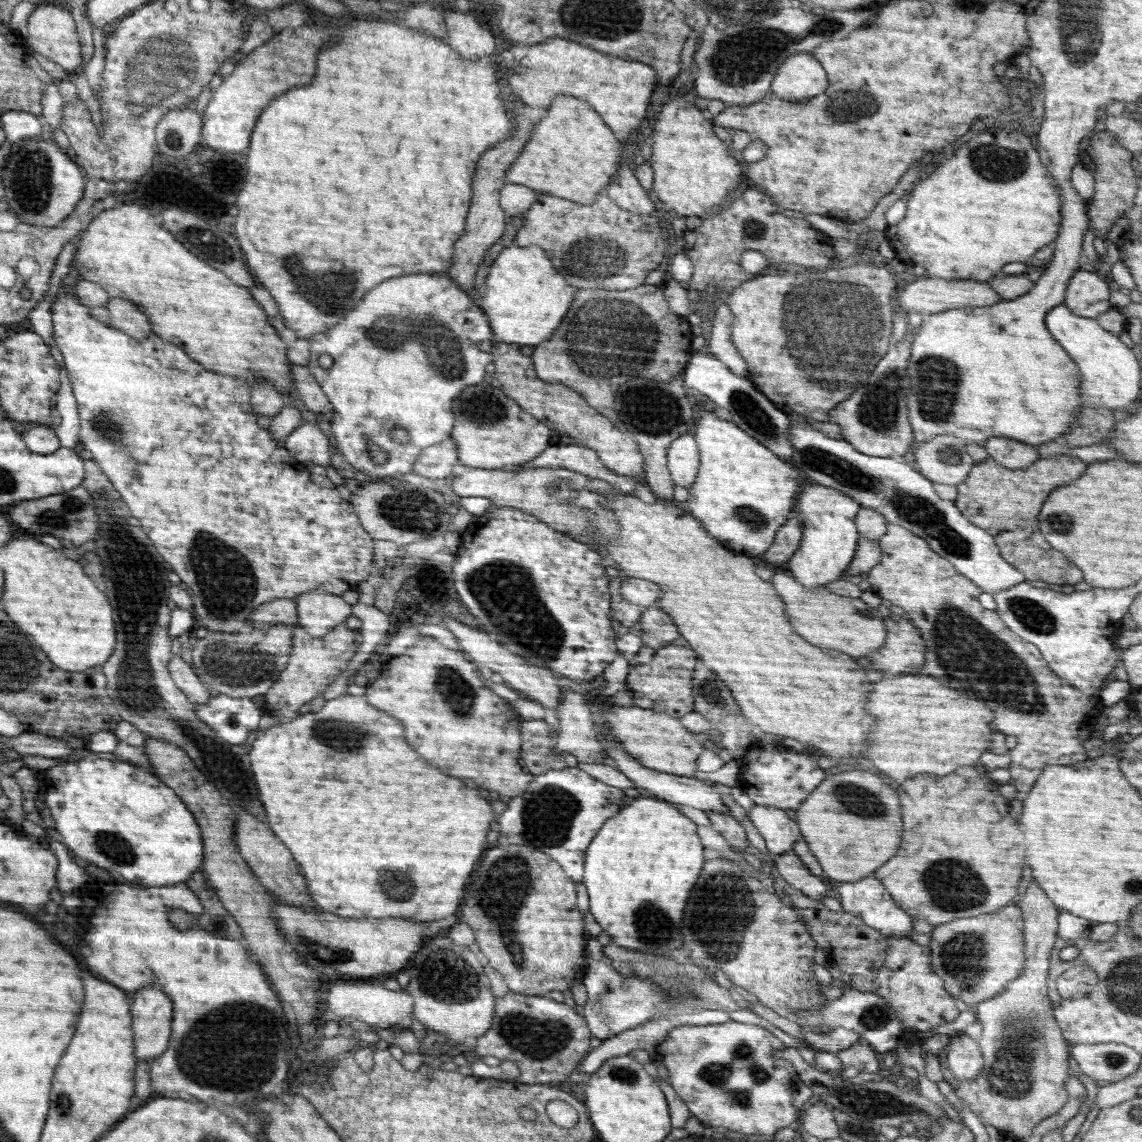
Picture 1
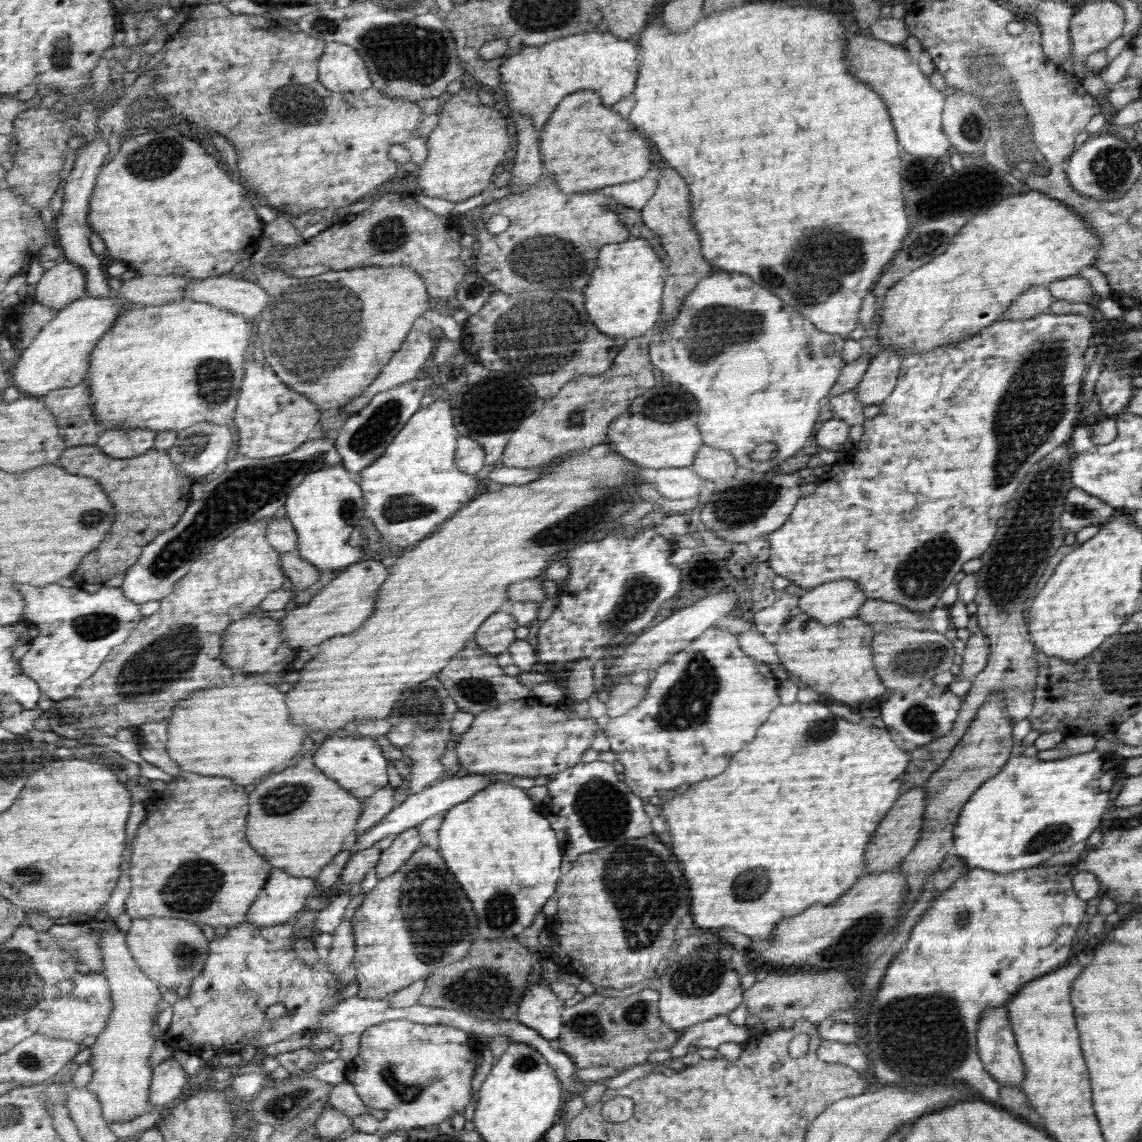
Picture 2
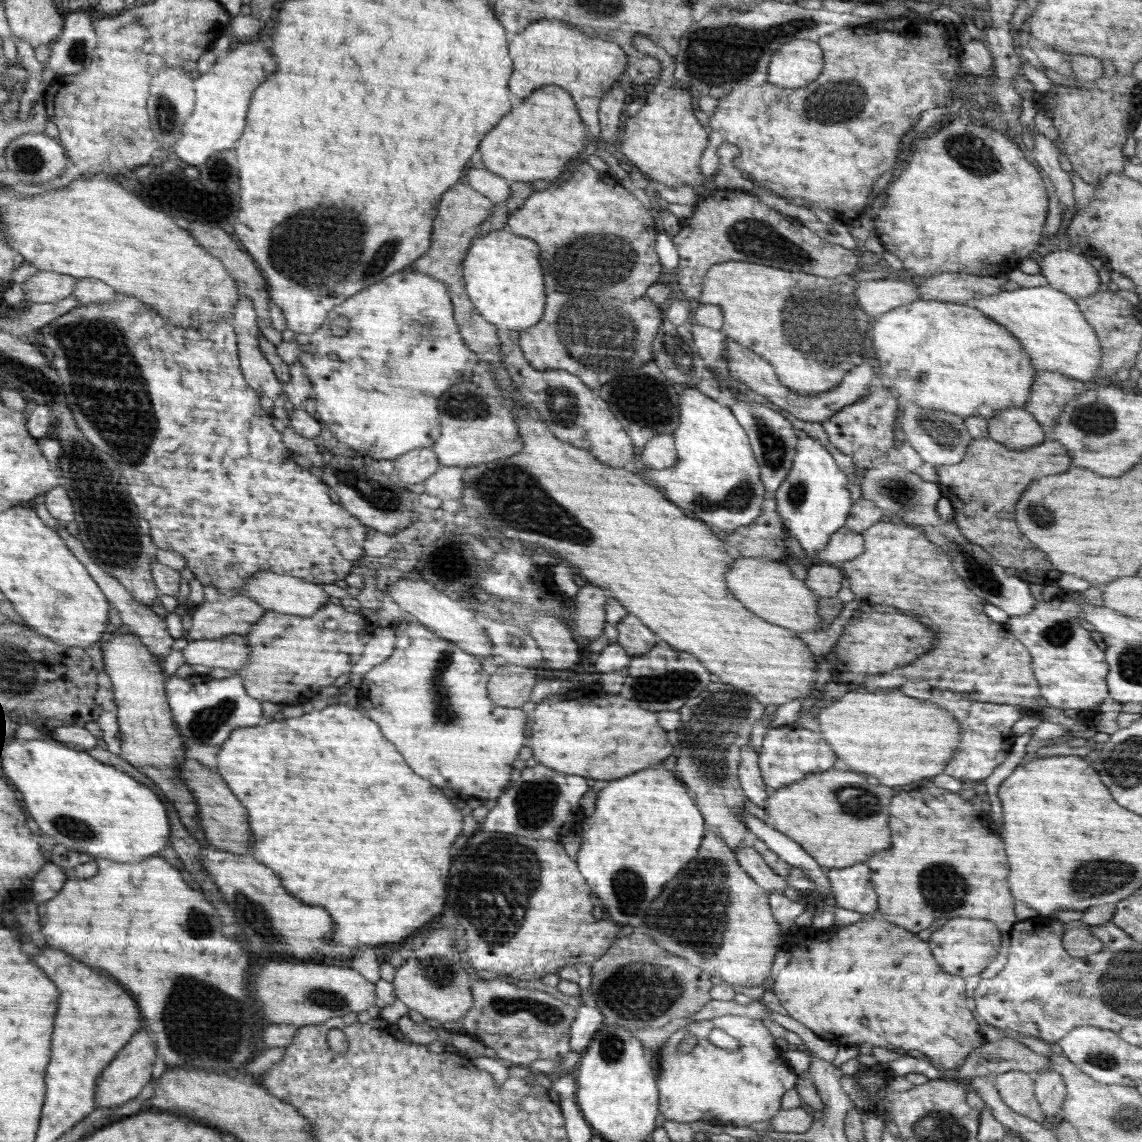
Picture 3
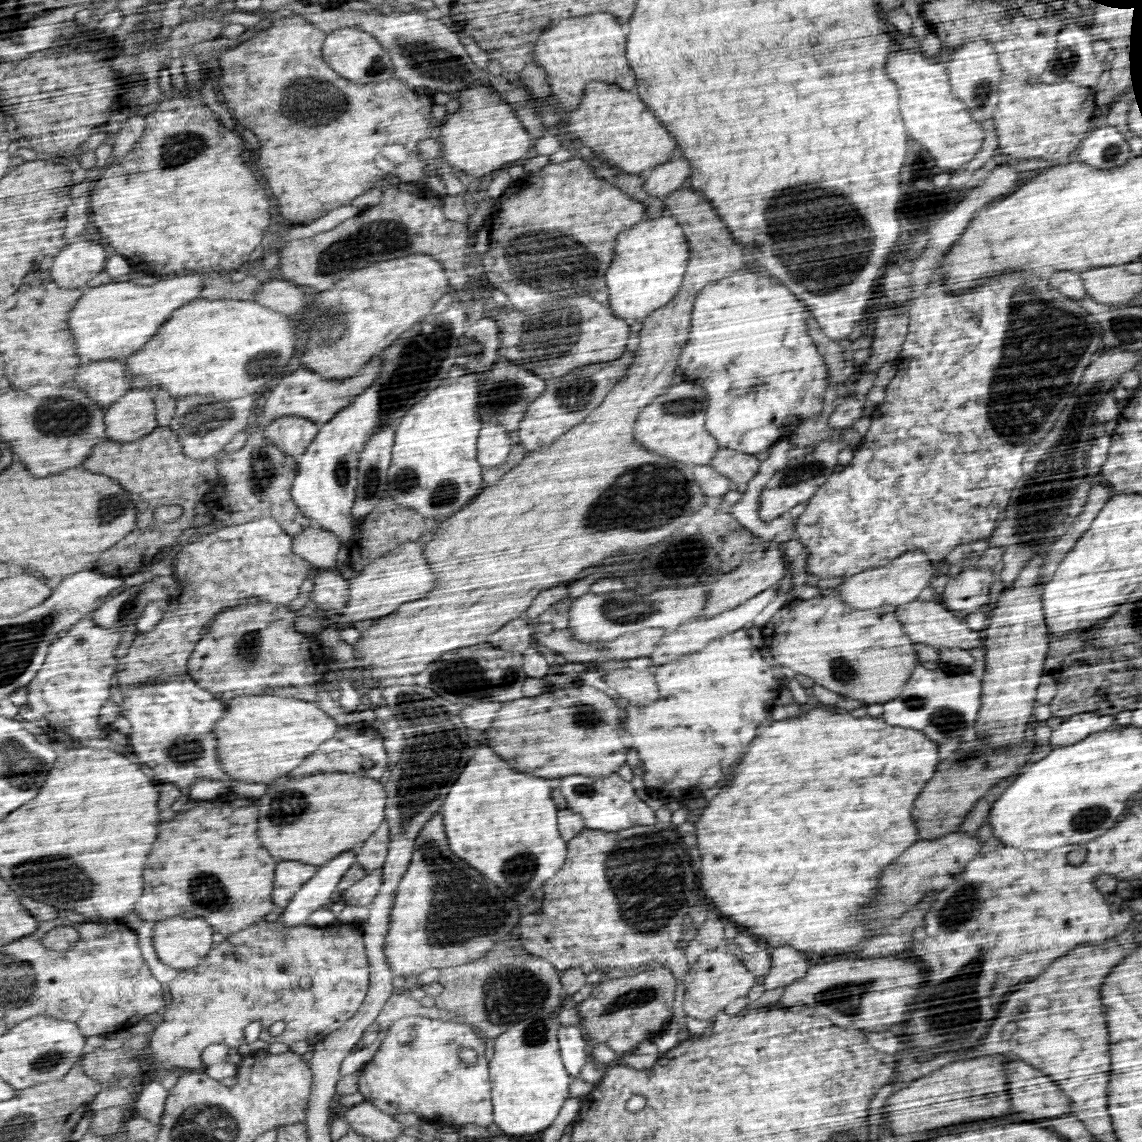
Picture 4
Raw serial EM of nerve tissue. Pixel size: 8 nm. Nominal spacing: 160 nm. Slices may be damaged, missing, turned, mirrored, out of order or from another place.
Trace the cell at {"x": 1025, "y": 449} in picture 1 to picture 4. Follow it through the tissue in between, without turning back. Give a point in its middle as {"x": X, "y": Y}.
{"x": 131, "y": 417}

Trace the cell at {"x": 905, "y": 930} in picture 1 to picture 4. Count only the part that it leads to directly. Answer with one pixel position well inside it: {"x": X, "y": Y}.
{"x": 288, "y": 876}

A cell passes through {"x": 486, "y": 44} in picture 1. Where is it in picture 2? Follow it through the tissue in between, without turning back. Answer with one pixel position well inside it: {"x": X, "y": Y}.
{"x": 680, "y": 13}

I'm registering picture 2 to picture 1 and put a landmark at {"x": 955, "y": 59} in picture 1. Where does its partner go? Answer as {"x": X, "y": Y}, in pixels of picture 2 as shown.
{"x": 186, "y": 59}

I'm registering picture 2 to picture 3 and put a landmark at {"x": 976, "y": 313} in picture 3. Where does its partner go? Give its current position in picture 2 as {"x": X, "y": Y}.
{"x": 165, "y": 313}

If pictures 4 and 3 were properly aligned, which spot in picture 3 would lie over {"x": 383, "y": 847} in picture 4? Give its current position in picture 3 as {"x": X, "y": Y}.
{"x": 758, "y": 847}

